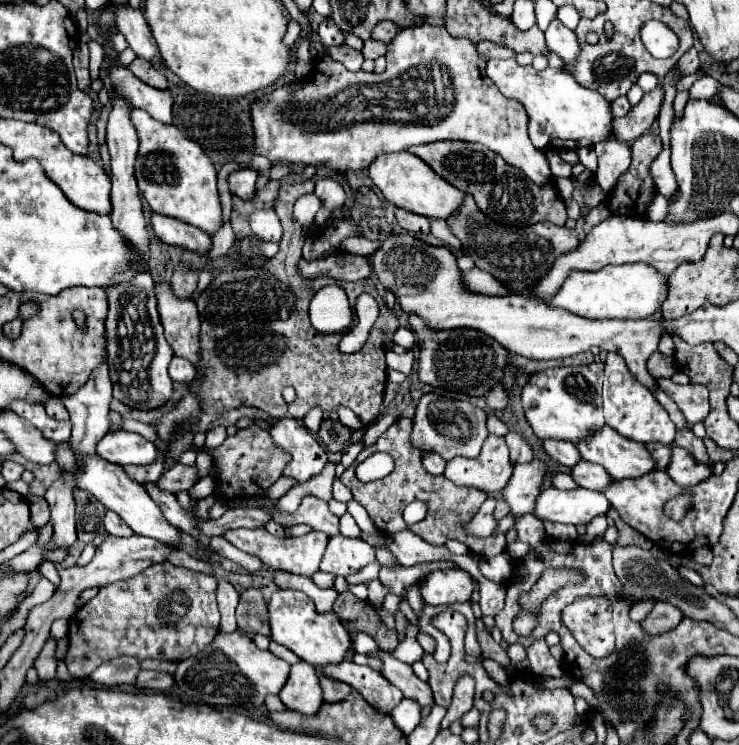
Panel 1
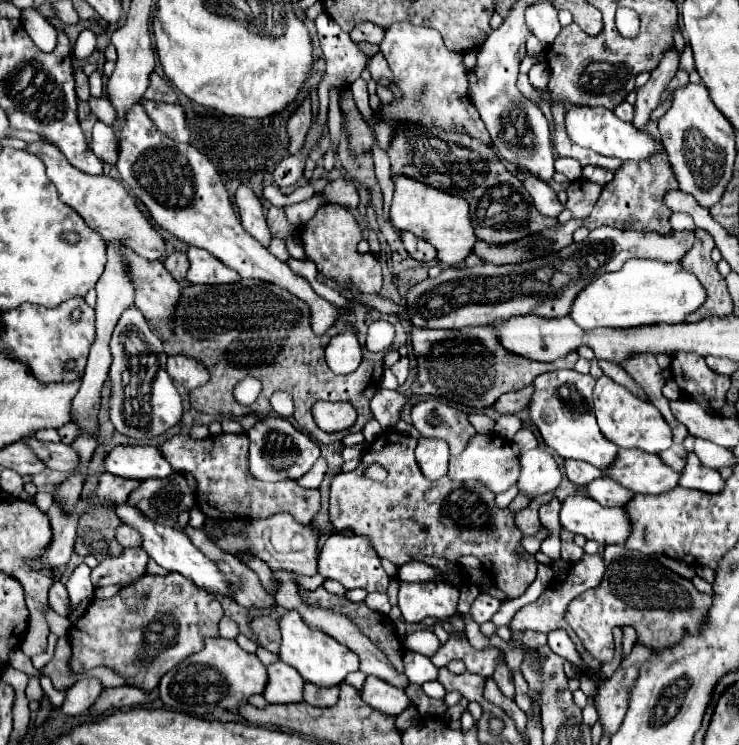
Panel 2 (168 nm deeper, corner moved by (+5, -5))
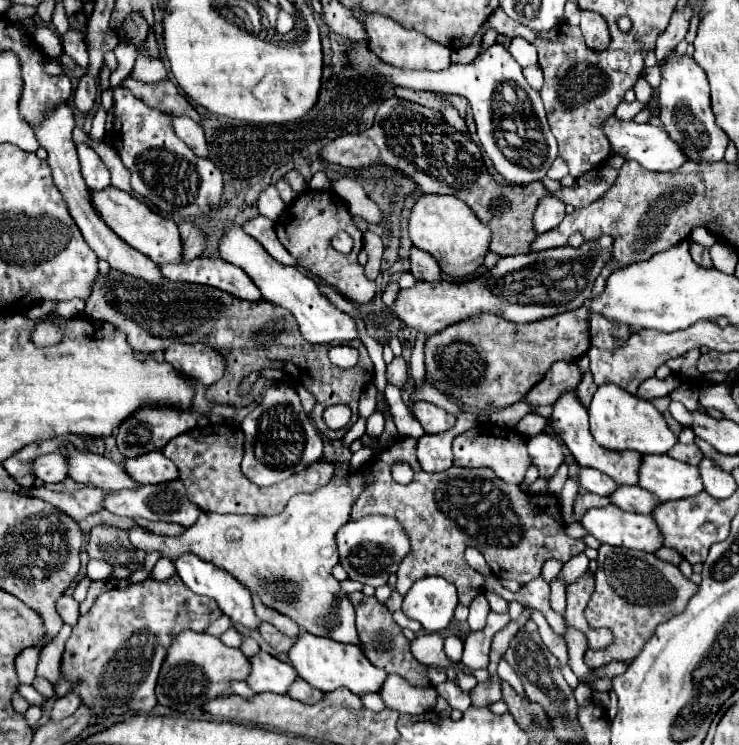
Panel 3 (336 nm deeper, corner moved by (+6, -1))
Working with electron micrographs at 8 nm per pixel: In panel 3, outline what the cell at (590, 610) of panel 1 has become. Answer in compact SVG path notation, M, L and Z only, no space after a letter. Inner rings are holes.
M602 544L598 548L596 588L584 616L590 628L610 628L614 632L614 644L600 652L586 650L586 664L590 668L600 668L610 660L634 660L652 638L656 626L680 614L694 592L698 592L698 586L692 580L684 578L676 566L656 558L654 554Z

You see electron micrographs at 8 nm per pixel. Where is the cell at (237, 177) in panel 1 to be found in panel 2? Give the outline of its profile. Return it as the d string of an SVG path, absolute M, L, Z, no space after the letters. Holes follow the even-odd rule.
M239 186L237 194L235 194L235 202L239 208L243 228L267 248L271 242L271 232L269 232L269 226L267 226L265 216L263 216L261 200L253 194L251 188Z

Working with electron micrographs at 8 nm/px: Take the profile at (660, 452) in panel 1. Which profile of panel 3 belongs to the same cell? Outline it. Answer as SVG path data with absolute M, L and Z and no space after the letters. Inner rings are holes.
M680 442L672 450L668 450L668 456L692 466L696 466L702 460L702 452L696 444L680 444Z

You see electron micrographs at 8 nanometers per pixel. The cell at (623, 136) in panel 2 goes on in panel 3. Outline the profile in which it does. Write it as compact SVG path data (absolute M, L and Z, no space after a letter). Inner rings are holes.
M612 114L612 116L608 116L606 120L600 122L600 130L608 138L614 154L618 154L618 156L622 156L626 160L636 160L638 164L642 164L648 170L670 172L674 168L680 168L686 162L686 156L682 154L680 146L676 142L672 142L662 128L658 128L658 126L654 126L650 122L638 124L634 120L618 120Z

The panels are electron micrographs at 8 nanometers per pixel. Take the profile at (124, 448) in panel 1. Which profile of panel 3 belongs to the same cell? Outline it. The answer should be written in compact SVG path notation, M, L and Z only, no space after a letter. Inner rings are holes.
M148 452L134 460L124 458L124 468L138 484L162 484L178 478L178 468L162 452Z

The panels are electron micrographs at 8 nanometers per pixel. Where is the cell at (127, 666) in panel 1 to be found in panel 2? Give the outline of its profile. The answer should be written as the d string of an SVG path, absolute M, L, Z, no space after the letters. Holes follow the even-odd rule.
M93 678L77 682L73 688L67 690L65 700L61 704L61 712L67 716L79 716L93 704L93 700L97 700L101 690L103 690L101 684Z

